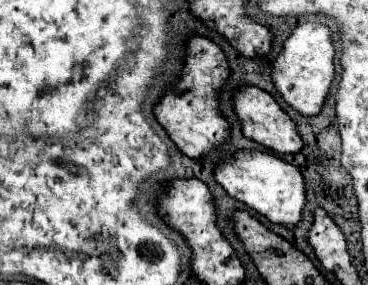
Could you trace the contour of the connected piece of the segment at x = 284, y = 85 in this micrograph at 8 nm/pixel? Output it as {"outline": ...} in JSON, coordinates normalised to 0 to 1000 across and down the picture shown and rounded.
{"outline":[[[823,77],[813,84],[791,126],[774,140],[764,189],[747,211],[742,288],[764,323],[774,358],[785,358],[807,393],[829,407],[867,400],[878,358],[894,330],[899,288],[910,274],[910,175],[905,175],[905,119],[889,84],[872,77]]]}

